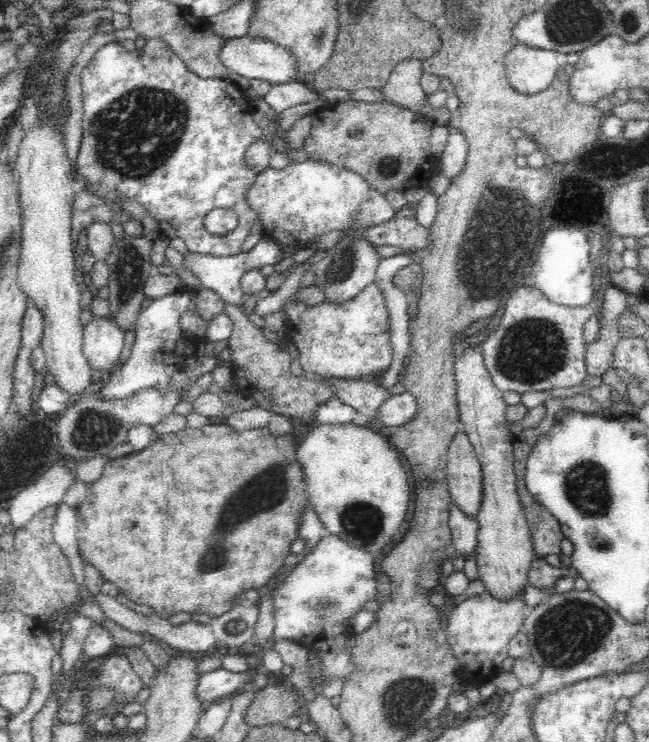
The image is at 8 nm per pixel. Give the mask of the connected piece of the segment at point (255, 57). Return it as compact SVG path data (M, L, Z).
M248 35L226 39L219 52L219 59L230 71L244 78L268 81L272 85L292 82L297 76L297 57L293 55L292 49Z

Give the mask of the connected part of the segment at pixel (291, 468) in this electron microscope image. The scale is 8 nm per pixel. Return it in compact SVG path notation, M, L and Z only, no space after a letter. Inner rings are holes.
M226 422L209 424L201 429L192 429L187 425L178 432L160 435L138 452L110 459L103 465L102 476L92 483L87 483L86 500L77 509L77 543L85 564L95 566L105 581L114 582L119 592L136 604L150 606L160 618L167 619L178 612L207 614L212 618L228 612L234 604L234 598L245 590L262 588L284 566L284 559L291 553L290 545L298 536L301 517L305 515L306 501L308 496L305 492L305 476L300 461L296 458L296 446L292 444L292 438L284 436L283 433L274 435L268 425L240 430Z

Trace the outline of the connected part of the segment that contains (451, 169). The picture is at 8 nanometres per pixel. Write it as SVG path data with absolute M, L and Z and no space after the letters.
M449 126L447 143L440 158L441 173L450 179L460 174L467 159L468 149L466 137L460 132L460 129Z

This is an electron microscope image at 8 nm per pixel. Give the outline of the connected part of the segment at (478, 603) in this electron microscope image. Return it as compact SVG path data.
M482 592L471 595L443 615L447 620L443 623L443 628L448 651L453 657L458 657L455 661L458 662L458 667L459 664L464 666L460 676L464 676L470 684L480 686L500 673L501 662L509 656L508 643L521 630L522 620L529 611L523 592L505 602L499 602L488 592Z

